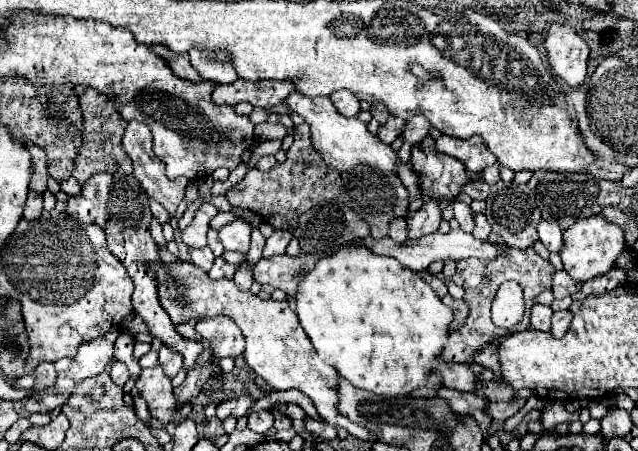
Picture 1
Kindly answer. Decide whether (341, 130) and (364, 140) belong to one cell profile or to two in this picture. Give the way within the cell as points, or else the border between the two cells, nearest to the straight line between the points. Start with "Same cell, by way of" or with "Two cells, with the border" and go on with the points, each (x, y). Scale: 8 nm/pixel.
Same cell, by way of (353, 134)

